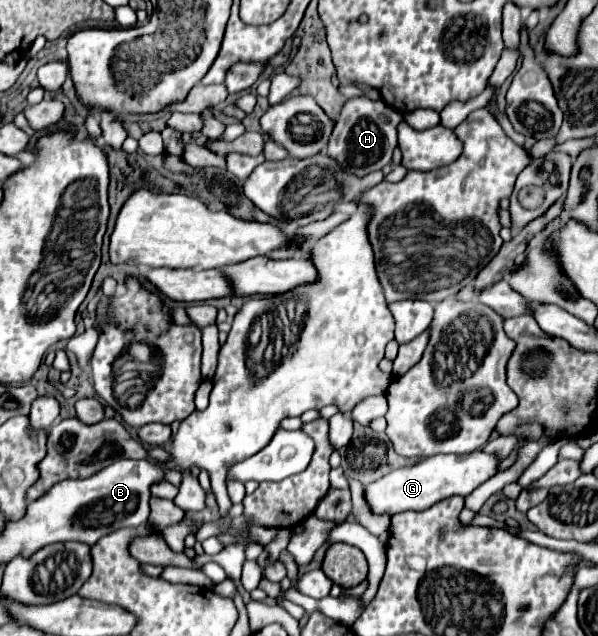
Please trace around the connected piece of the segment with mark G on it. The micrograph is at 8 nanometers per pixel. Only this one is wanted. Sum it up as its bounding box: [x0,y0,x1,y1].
[366,450,500,514]

